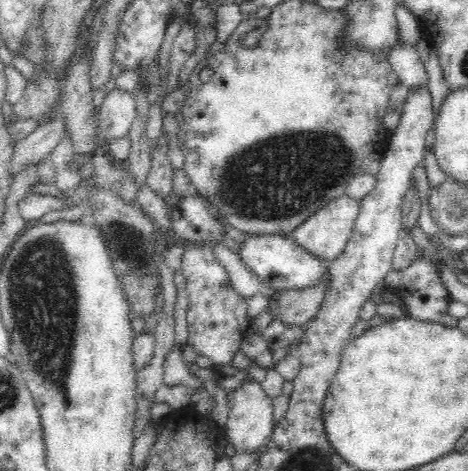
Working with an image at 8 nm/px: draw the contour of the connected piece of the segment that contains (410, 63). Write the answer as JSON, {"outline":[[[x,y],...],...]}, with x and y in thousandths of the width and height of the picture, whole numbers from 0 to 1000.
{"outline":[[[855,79],[848,93],[831,104],[829,125],[855,176],[872,187],[895,185],[912,176],[912,153],[904,144],[887,96],[865,91]]]}

